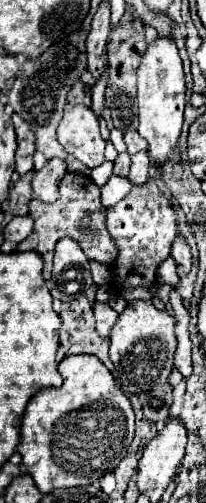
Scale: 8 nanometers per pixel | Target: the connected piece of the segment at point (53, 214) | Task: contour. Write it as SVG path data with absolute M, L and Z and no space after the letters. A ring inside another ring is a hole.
M66 173L60 183L60 197L54 203L42 203L38 199L32 199L30 201L30 217L34 219L34 231L32 231L32 235L28 235L28 239L24 239L16 247L16 251L36 251L42 255L44 281L50 279L50 261L52 261L54 245L64 235L68 235L76 243L80 243L82 251L90 253L88 257L92 261L98 261L104 265L114 265L118 249L116 249L116 243L110 237L106 223L104 223L106 209L100 203L100 189L92 183L90 177L80 175L80 173Z

